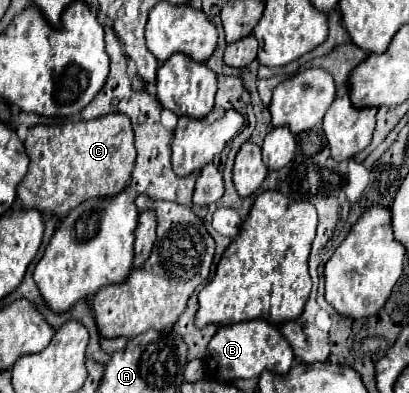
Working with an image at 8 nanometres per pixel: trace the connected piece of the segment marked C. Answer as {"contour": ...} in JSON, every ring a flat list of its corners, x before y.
{"contour":[[105,114,95,120,61,126,33,126,25,140,25,150,31,164,17,188,17,196,27,208,51,212,59,218,89,198,125,190,135,162,133,128,125,114]]}

